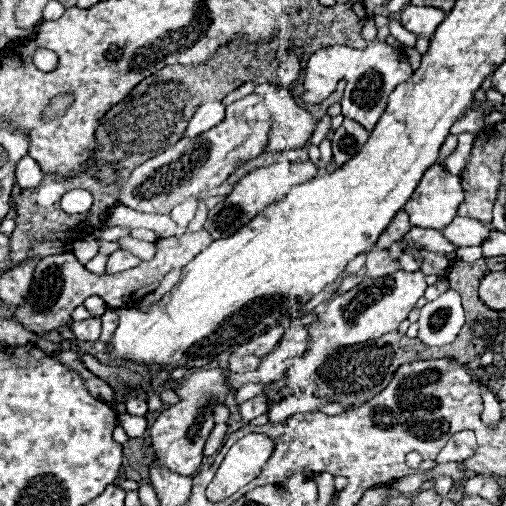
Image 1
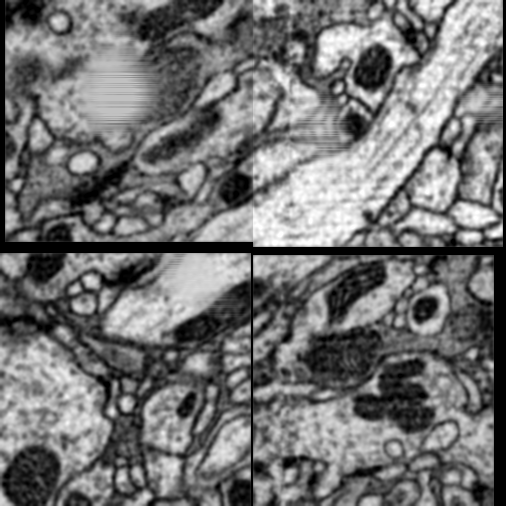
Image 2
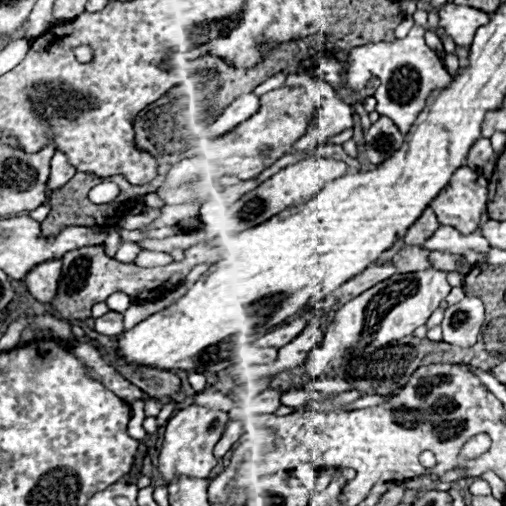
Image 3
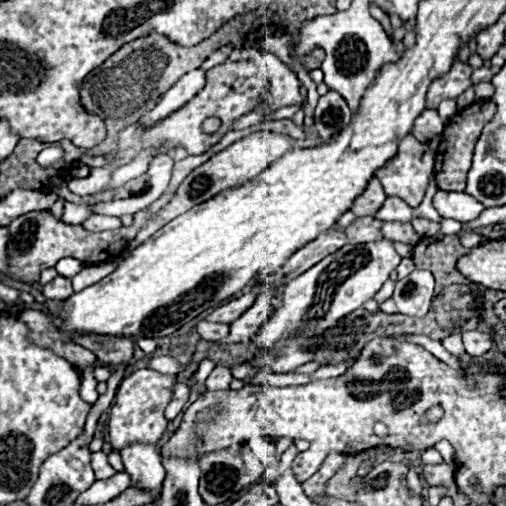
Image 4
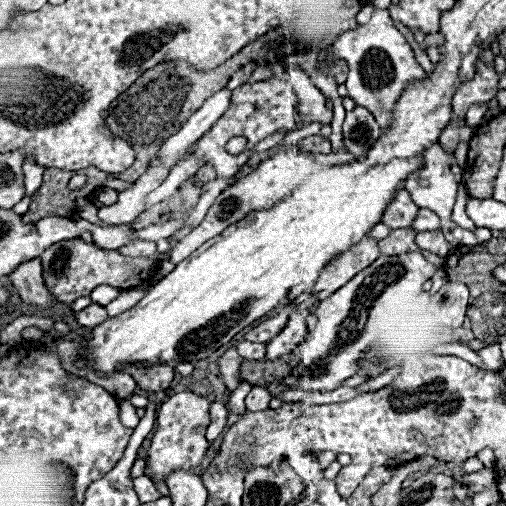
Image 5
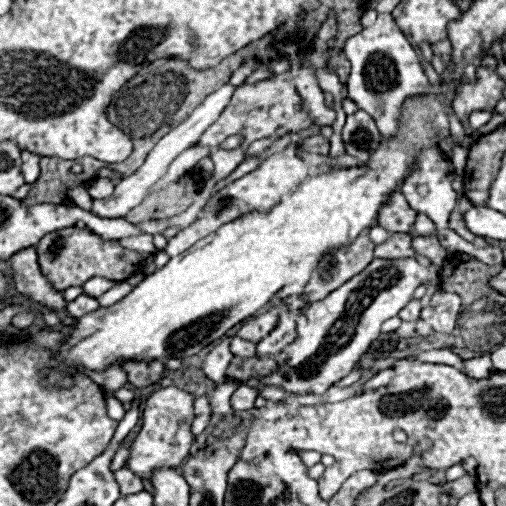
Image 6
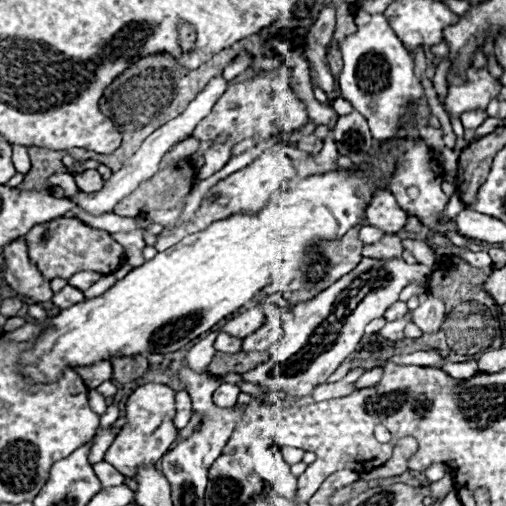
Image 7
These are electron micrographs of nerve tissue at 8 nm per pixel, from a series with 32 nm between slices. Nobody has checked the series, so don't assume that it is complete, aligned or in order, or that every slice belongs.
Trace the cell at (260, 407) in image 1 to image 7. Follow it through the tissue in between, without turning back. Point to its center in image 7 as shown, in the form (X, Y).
(227, 395)

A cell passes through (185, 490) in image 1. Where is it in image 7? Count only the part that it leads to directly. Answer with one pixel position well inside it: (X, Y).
(154, 491)

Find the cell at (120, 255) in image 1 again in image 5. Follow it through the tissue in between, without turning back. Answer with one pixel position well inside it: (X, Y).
(138, 249)

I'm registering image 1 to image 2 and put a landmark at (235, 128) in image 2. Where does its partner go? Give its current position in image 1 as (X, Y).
(224, 160)

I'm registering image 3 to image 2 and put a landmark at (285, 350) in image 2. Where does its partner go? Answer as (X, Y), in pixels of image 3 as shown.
(319, 358)

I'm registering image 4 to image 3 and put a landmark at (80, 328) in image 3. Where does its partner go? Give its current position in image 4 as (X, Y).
(29, 293)

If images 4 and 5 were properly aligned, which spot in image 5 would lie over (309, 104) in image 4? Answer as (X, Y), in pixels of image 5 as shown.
(335, 119)

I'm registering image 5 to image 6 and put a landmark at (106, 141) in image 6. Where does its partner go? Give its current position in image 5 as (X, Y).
(106, 150)

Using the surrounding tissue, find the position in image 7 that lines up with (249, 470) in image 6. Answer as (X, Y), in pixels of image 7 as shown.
(231, 466)

